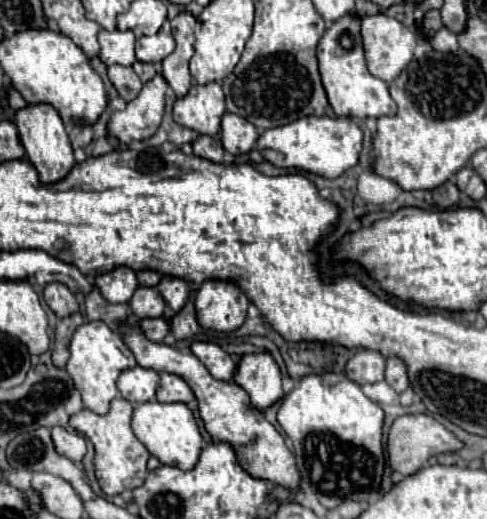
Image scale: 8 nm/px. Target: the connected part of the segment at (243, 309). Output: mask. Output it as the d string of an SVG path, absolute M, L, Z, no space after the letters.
M205 280L195 296L199 324L217 332L237 330L247 318L247 306L247 296L229 280Z

